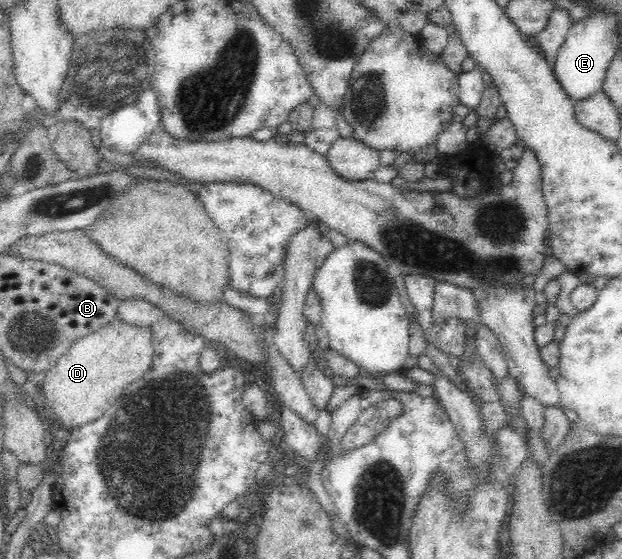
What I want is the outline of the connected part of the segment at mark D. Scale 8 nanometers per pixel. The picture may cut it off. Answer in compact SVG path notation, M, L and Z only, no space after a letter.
M114 317L108 325L78 339L45 372L43 390L50 411L66 431L96 421L122 396L124 388L141 378L152 365L151 331Z

